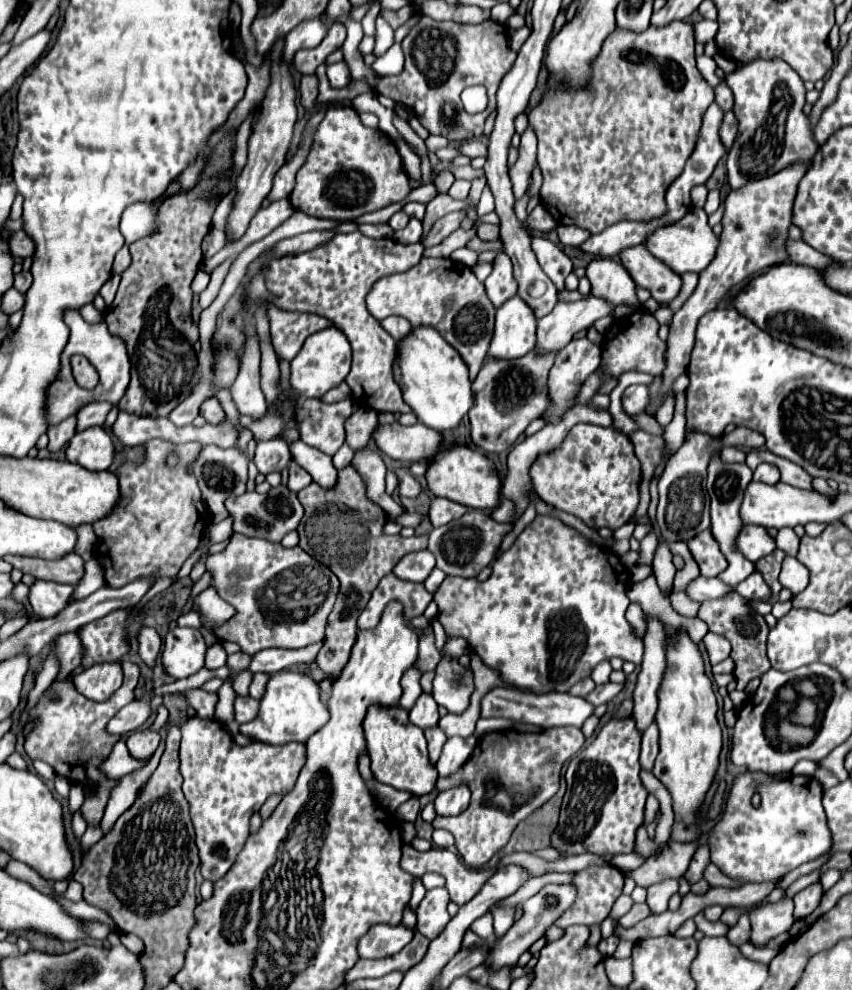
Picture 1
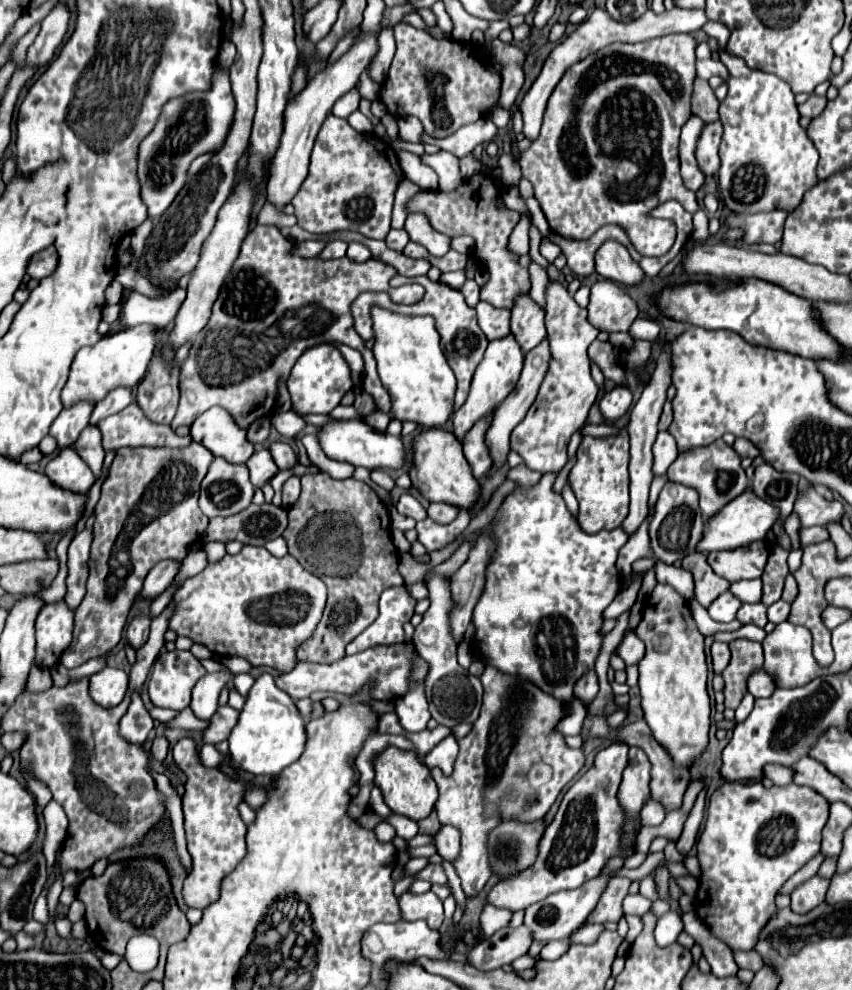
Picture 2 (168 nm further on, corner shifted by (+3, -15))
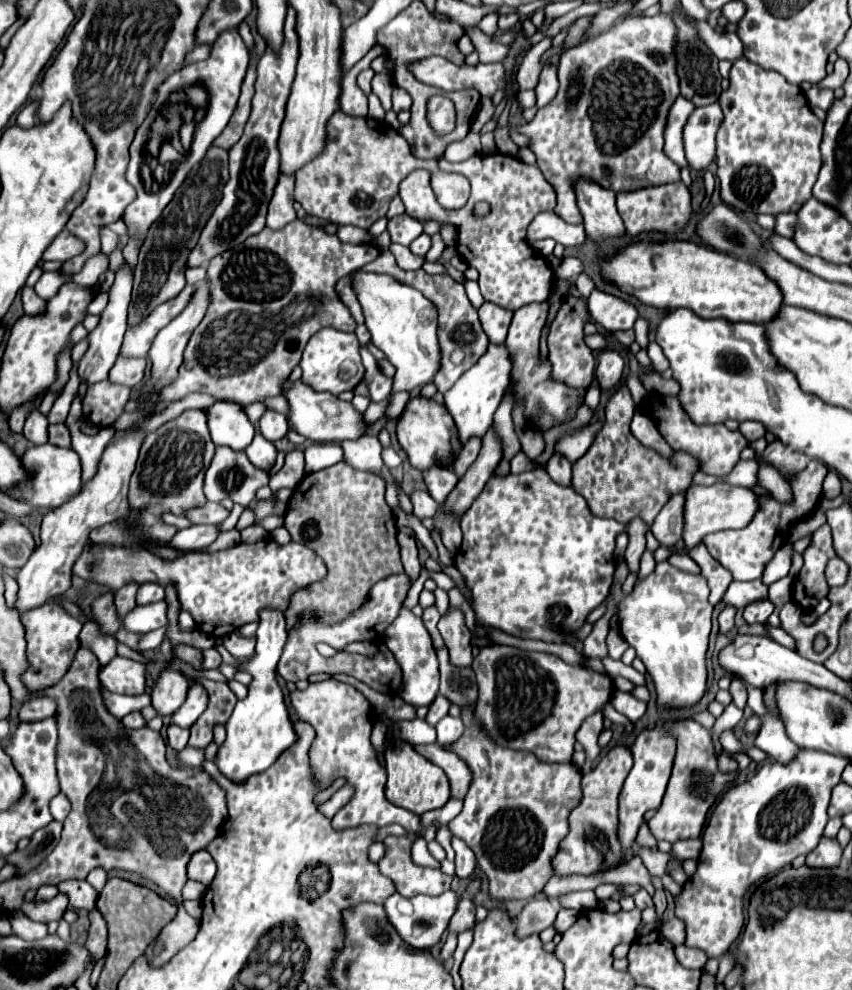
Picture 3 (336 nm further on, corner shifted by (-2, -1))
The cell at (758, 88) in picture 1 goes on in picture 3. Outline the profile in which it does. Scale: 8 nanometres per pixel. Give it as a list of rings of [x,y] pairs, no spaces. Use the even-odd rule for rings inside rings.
[[[745,58],[735,60],[733,68],[731,68],[731,84],[725,92],[721,92],[719,96],[719,104],[723,108],[725,120],[717,132],[717,178],[721,182],[721,200],[729,206],[733,206],[739,212],[747,212],[747,214],[781,214],[781,212],[797,212],[809,198],[811,198],[811,186],[815,184],[815,178],[819,174],[819,166],[821,166],[821,152],[819,152],[819,144],[823,138],[823,122],[811,112],[809,102],[803,94],[803,90],[795,84],[789,84],[779,72],[773,70],[763,70],[761,66],[755,66],[753,62],[747,62]]]

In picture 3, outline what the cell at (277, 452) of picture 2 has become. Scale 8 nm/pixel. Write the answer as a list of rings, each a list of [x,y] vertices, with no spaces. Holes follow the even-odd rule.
[[[265,410],[263,416],[259,418],[259,430],[267,440],[279,440],[285,436],[285,432],[289,430],[289,422],[283,414],[275,412],[275,410]]]

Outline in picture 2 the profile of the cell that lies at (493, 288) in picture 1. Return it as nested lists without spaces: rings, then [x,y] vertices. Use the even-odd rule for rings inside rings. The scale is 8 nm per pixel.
[[[478,302],[478,324],[488,340],[496,340],[510,334],[510,312],[508,308],[496,308],[488,302]]]

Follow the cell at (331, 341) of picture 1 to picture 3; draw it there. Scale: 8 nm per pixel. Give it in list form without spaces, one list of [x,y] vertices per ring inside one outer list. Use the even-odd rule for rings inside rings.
[[[323,328],[307,342],[307,348],[301,358],[301,368],[303,368],[303,382],[309,382],[313,390],[331,392],[335,396],[339,396],[345,390],[353,390],[365,376],[357,336],[353,332],[347,334],[335,328]]]

